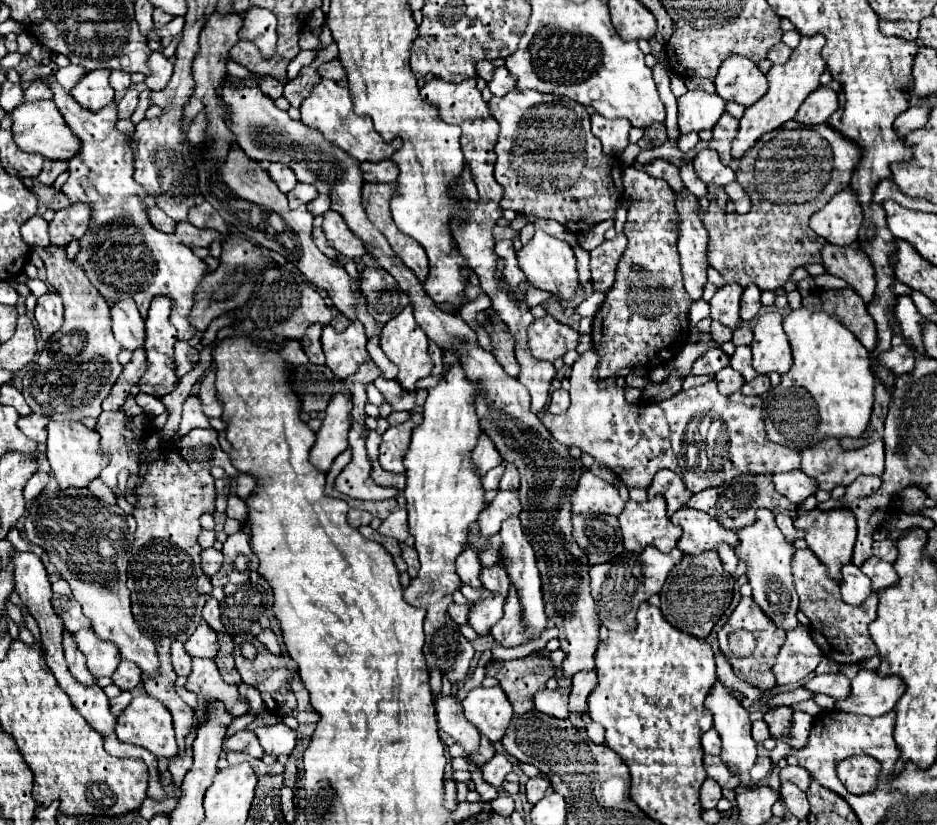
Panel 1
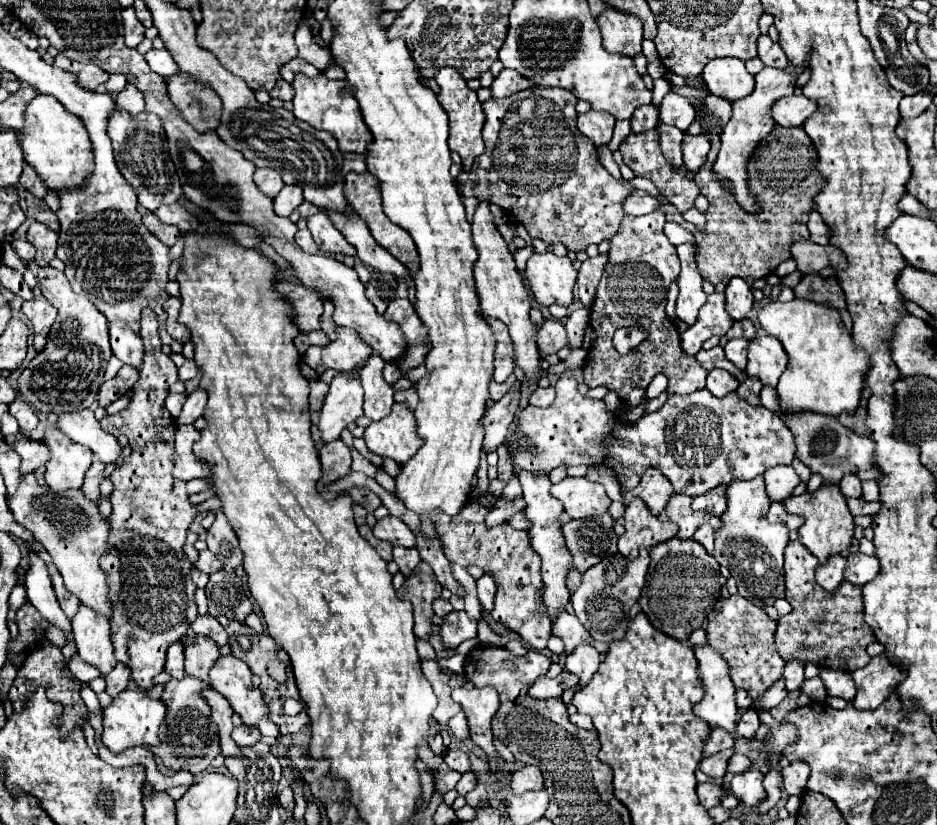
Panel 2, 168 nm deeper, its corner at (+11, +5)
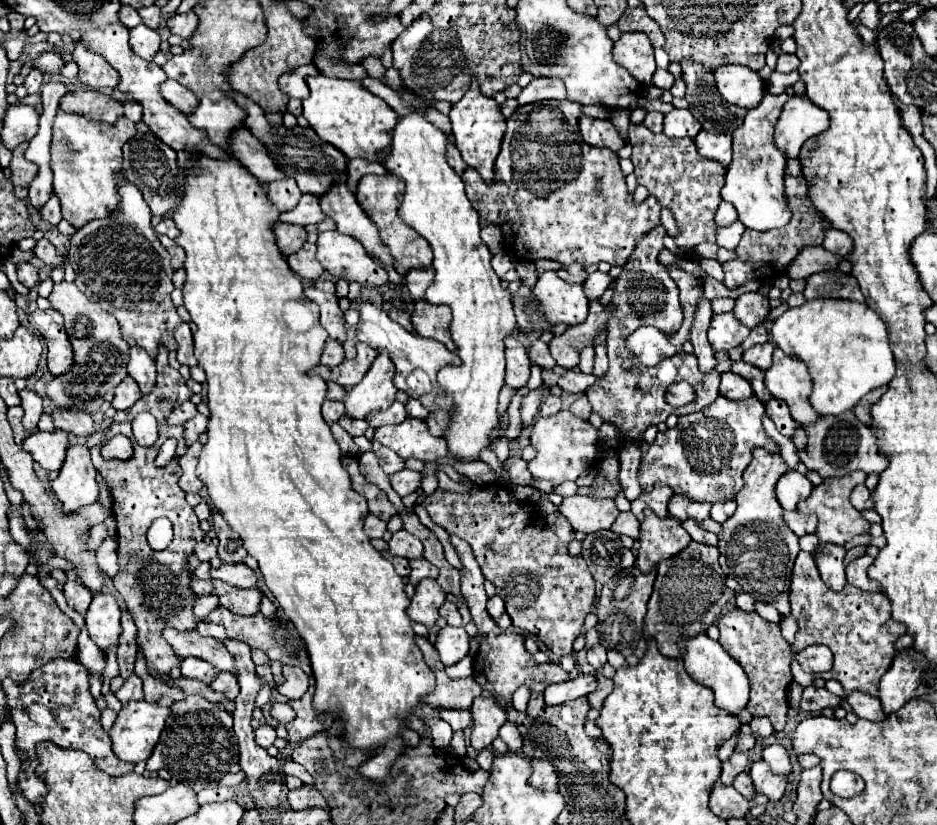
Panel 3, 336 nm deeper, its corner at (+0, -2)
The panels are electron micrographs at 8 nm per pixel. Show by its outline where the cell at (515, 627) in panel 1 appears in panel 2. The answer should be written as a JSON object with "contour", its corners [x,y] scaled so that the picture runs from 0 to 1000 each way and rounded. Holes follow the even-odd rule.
{"contour":[[[503,605],[498,607],[496,617],[492,617],[492,622],[488,622],[486,627],[479,627],[475,622],[462,622],[464,629],[462,634],[473,656],[475,673],[481,682],[494,687],[509,685],[530,707],[528,738],[522,743],[522,748],[526,753],[537,755],[545,765],[554,767],[558,779],[577,789],[584,784],[590,758],[588,748],[582,743],[582,733],[577,733],[577,719],[580,719],[577,675],[569,670],[562,644],[552,644],[543,634],[537,634],[533,639],[520,639],[518,636],[520,622],[522,622],[520,615]]]}

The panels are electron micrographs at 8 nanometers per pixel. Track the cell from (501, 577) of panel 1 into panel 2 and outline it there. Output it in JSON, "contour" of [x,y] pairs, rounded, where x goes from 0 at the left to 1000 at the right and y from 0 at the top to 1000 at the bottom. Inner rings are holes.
{"contour":[[[515,697],[509,704],[509,719],[511,719],[511,728],[515,733],[518,741],[526,738],[526,726],[528,726],[528,704],[522,697]]]}

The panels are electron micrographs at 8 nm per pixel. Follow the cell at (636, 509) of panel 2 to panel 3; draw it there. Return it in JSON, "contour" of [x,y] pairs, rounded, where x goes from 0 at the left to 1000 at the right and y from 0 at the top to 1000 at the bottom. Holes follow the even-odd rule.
{"contour":[[[687,618],[687,633],[683,635],[683,664],[679,672],[679,684],[683,693],[692,696],[694,686],[704,679],[724,672],[739,657],[736,647],[721,635],[721,630],[704,630],[696,618]]]}

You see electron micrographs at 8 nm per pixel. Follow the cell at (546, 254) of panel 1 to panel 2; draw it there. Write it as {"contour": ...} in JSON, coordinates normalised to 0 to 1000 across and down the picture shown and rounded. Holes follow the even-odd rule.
{"contour":[[[569,307],[562,316],[560,338],[567,345],[567,353],[575,370],[601,370],[607,372],[612,367],[612,348],[614,348],[616,328],[607,312],[594,312],[592,307]]]}

